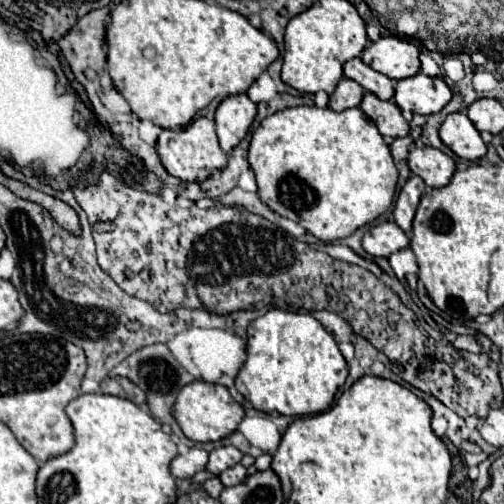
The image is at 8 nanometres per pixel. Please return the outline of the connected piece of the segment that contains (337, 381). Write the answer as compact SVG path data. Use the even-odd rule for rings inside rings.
M269 309L263 317L257 317L247 329L247 359L235 379L235 389L253 403L257 411L281 413L281 415L313 415L329 409L337 389L349 375L347 361L343 359L331 333L309 313L293 313L285 309Z

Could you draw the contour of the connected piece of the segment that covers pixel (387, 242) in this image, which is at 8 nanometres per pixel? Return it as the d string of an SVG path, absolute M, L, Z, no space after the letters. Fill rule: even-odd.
M385 221L371 227L363 235L363 249L373 257L389 257L395 251L409 247L409 239L397 223Z

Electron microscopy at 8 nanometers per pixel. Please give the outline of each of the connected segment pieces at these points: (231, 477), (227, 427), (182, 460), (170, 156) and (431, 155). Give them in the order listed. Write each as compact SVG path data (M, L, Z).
M237 463L235 467L231 467L231 469L227 469L227 471L223 471L223 473L219 475L219 479L221 479L221 483L223 483L225 487L239 485L241 481L245 481L245 477L247 477L247 469L245 469L241 463Z
M193 381L181 389L175 401L175 419L185 433L185 437L193 441L221 441L223 437L237 431L237 425L245 417L243 407L231 397L229 389L223 385L213 385L207 381Z
M195 447L189 449L185 455L177 455L177 457L171 461L171 473L173 473L173 477L191 479L195 473L199 473L199 471L205 469L207 457L209 457L207 451L195 449Z
M199 117L183 131L163 129L157 139L157 153L161 157L163 167L181 181L205 181L213 169L223 169L227 165L227 155L219 147L215 135L215 123L209 117Z
M435 147L413 149L407 161L409 169L419 175L429 187L445 187L455 173L455 161Z

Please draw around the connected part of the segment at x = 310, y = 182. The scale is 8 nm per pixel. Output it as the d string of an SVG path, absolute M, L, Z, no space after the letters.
M301 105L269 115L253 133L249 165L257 177L261 201L281 217L301 223L323 243L349 237L359 227L375 221L391 207L395 197L397 169L389 145L383 141L377 125L359 107L337 113L329 107L319 109L315 105Z

